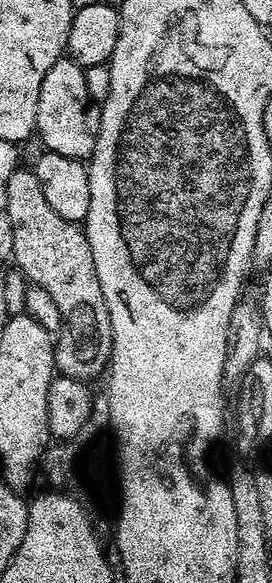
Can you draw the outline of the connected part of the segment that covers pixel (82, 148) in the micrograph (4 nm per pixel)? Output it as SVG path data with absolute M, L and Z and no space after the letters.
M64 55L45 71L45 79L41 79L41 95L37 95L35 127L46 152L86 162L97 143L100 106L91 100L83 70L84 66Z

